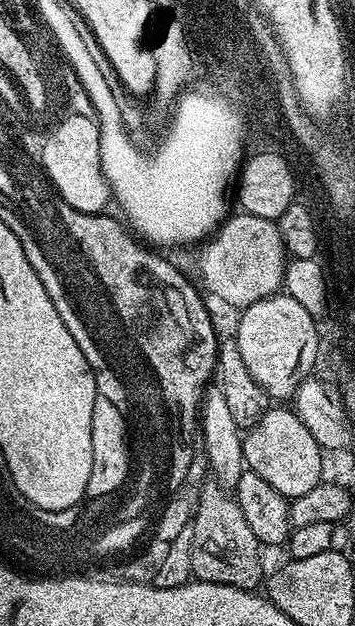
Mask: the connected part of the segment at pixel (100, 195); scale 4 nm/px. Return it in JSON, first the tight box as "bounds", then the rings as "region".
{"bounds":[44,115,111,214],"region":[[[65,115],[59,121],[54,134],[45,146],[44,165],[48,167],[46,171],[47,179],[50,179],[52,184],[56,184],[57,187],[62,189],[64,200],[68,204],[72,204],[72,208],[76,208],[80,212],[88,212],[89,214],[101,214],[107,209],[106,205],[111,205],[110,184],[104,172],[101,171],[98,124],[93,117]]]}

